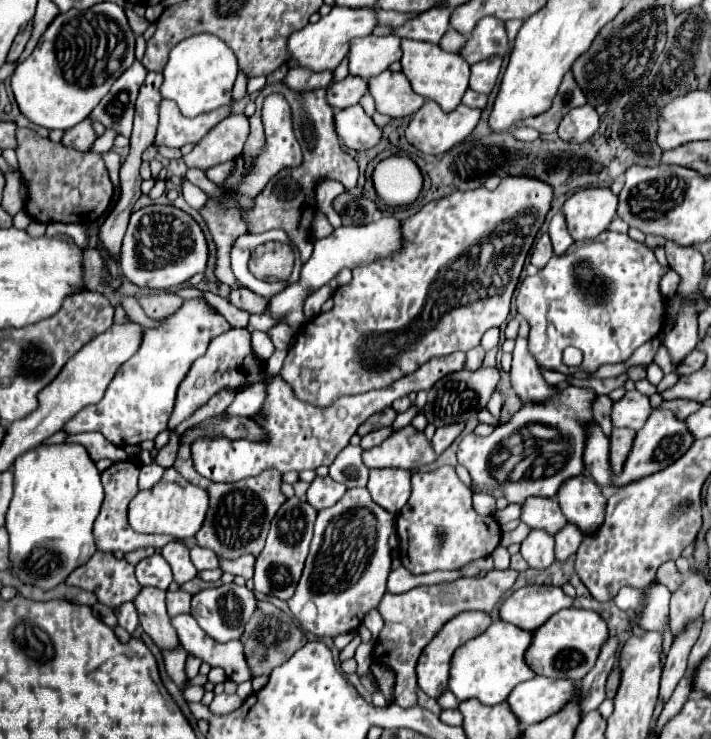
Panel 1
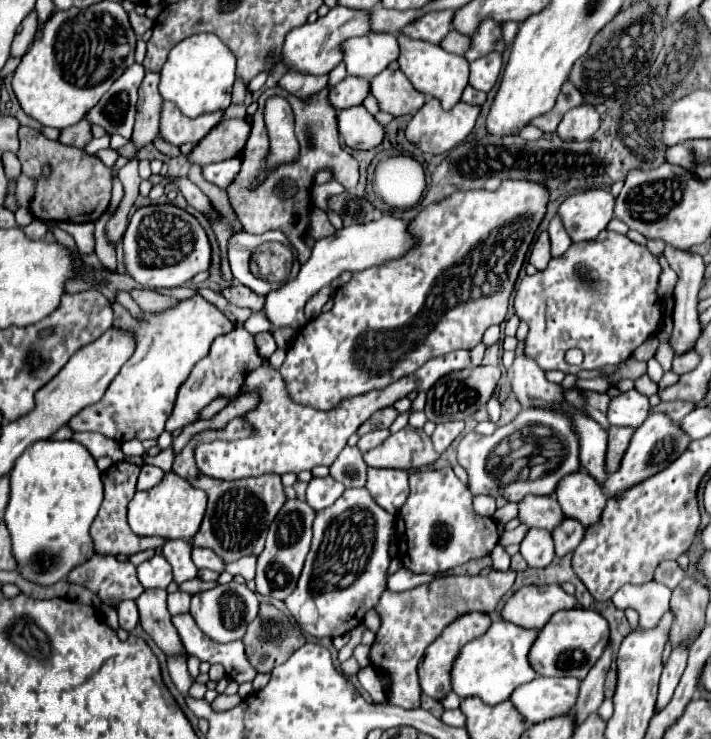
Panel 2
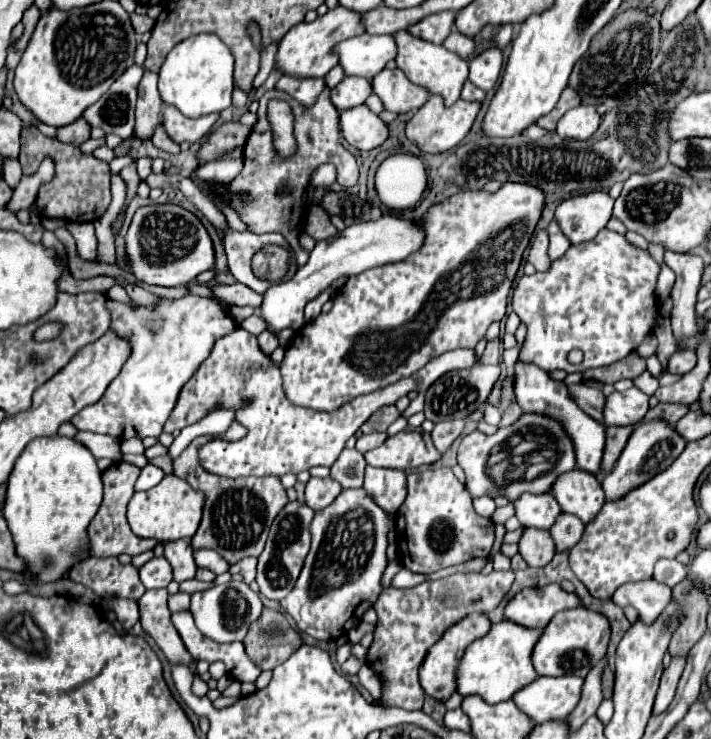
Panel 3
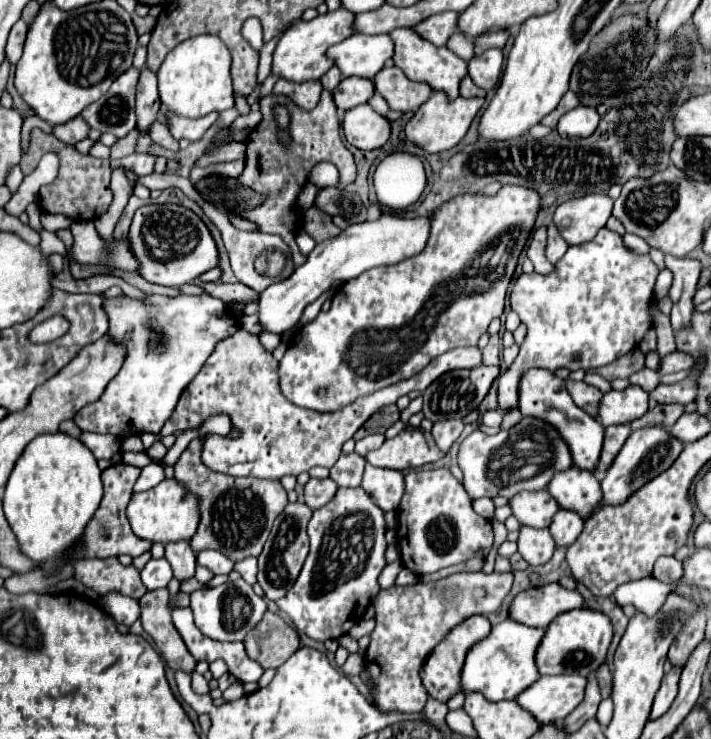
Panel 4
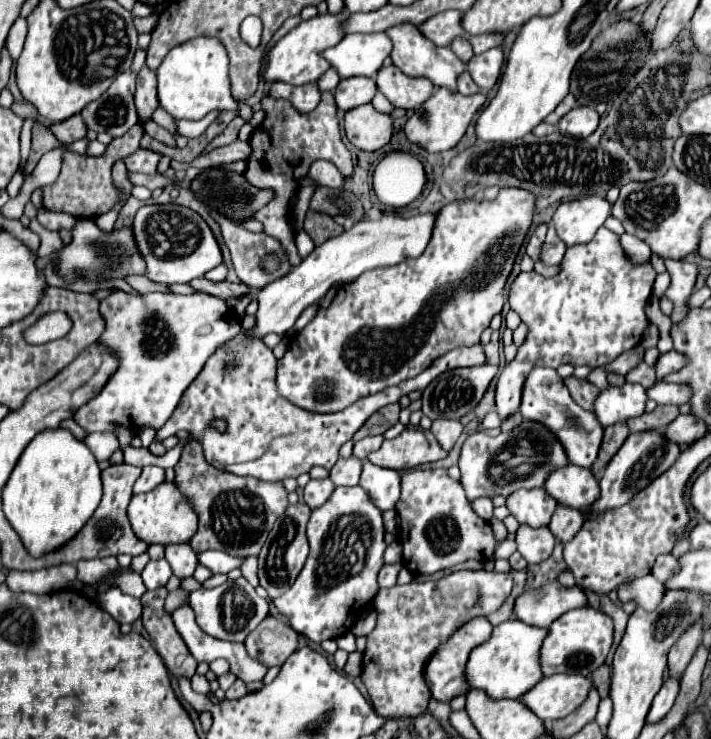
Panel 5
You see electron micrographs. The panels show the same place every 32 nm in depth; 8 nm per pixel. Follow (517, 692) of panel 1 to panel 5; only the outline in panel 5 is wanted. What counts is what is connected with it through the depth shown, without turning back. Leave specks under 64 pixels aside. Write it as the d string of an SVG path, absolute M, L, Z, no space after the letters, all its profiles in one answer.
M556 674L542 678L520 700L532 712L536 712L538 718L552 722L572 714L588 698L588 688L592 688L590 678L576 674Z

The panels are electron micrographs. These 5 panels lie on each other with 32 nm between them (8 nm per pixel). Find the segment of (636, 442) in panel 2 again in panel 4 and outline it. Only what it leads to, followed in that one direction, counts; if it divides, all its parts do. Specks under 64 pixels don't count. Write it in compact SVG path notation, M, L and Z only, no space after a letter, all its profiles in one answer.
M650 426L650 428L642 428L630 434L630 438L626 440L626 444L622 446L622 450L618 452L618 456L614 458L614 462L610 464L602 484L602 506L618 506L624 504L624 500L628 500L628 496L632 496L632 492L640 490L644 484L648 484L650 480L654 480L656 476L660 476L664 470L668 470L672 466L672 462L678 458L678 454L682 452L682 442L678 442L676 438L672 438L662 426Z

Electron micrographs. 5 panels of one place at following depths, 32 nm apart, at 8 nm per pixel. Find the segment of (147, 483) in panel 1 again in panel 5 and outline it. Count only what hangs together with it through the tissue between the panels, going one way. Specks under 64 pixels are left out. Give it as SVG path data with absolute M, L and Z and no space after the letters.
M146 466L146 468L142 468L142 474L134 484L134 494L150 492L156 486L160 486L162 482L164 482L164 470L158 466Z

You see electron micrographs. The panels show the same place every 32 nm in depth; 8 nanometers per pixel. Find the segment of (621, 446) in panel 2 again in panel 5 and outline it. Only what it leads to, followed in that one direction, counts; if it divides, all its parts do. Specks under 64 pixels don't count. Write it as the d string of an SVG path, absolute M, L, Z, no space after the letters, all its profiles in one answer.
M624 422L612 424L612 426L606 426L606 428L604 428L604 438L602 438L600 454L598 454L598 458L596 458L596 464L592 464L592 468L590 468L596 478L602 476L604 466L606 466L608 460L618 452L618 448L624 444L624 440L628 438L628 434L630 434L630 430L628 430L628 426L626 426Z

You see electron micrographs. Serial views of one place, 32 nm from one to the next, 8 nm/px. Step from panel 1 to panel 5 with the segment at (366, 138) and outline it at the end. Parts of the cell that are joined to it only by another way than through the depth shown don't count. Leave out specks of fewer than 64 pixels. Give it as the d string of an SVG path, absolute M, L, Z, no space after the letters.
M364 104L346 112L344 128L348 140L356 148L374 152L390 142L394 134L394 120L390 114L378 112L372 104Z

